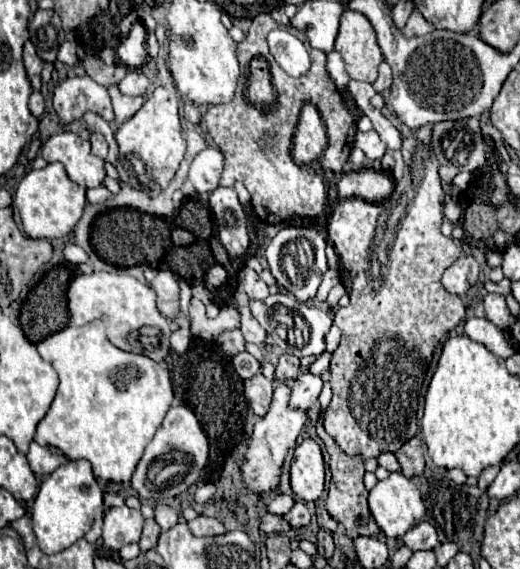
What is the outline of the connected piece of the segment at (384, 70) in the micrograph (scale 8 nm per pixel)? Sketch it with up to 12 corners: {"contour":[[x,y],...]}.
{"contour":[[386,61],[380,63],[380,75],[374,81],[378,93],[390,89],[392,69]]}

